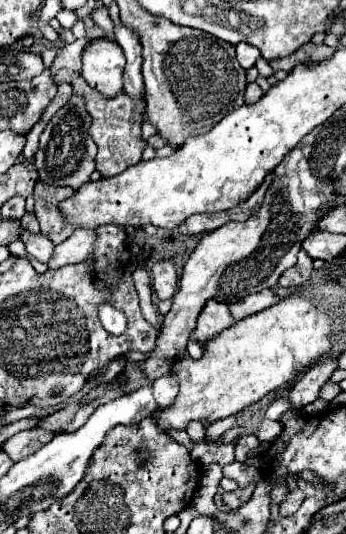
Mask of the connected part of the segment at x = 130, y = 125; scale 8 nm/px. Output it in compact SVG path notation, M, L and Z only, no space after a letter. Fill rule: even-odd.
M80 73L72 75L72 89L76 95L84 97L86 101L86 111L92 117L92 127L90 127L90 135L94 139L94 143L98 145L98 155L96 155L96 171L100 171L102 177L112 177L122 173L124 169L128 169L130 165L136 165L142 157L142 151L146 147L146 141L142 139L142 117L144 117L144 99L130 99L126 93L120 93L118 97L104 97L102 93L98 93L96 89L92 89L84 77Z

